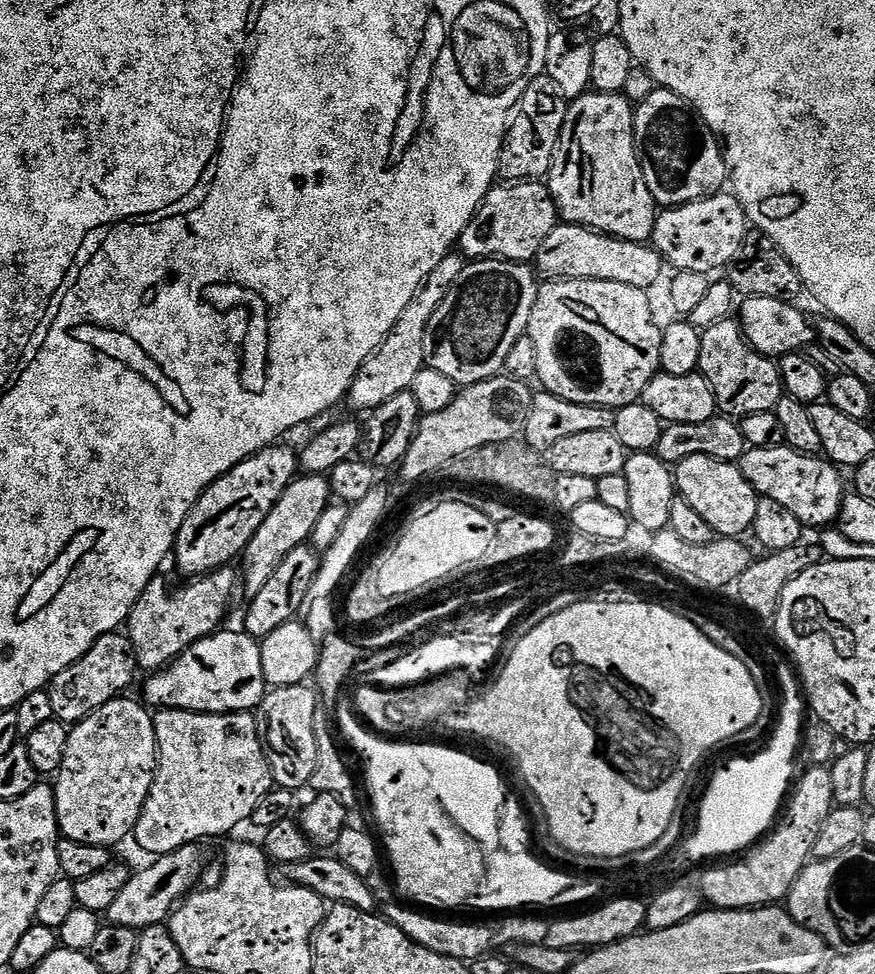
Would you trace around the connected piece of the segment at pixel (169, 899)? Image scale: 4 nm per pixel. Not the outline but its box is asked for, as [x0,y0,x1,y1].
[107,844,204,928]

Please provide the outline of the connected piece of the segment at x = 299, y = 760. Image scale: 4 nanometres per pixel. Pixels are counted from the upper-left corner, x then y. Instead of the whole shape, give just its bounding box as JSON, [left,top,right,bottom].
[256,683,318,789]

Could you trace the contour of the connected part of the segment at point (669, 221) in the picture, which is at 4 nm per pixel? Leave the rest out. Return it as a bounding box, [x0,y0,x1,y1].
[651,190,750,274]

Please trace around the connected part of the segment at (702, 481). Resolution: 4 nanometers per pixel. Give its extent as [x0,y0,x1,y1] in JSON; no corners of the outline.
[674,454,760,538]

